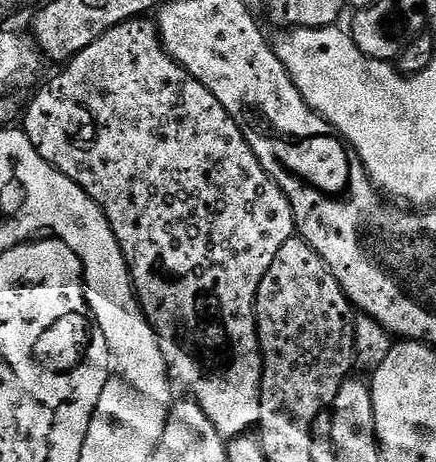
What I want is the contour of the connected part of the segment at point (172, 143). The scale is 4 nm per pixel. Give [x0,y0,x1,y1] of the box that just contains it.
[23,17,294,440]

